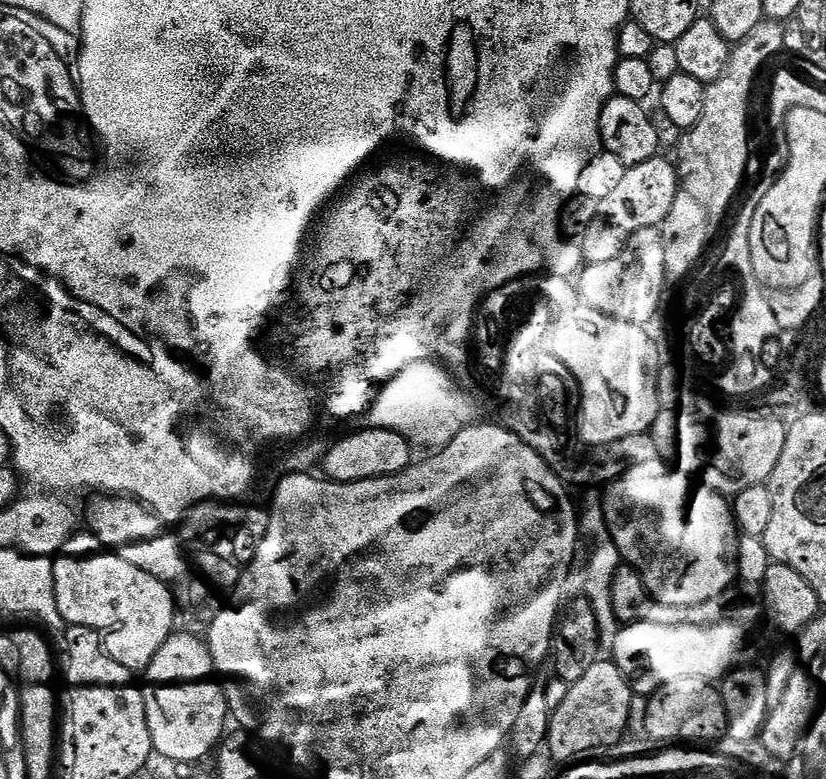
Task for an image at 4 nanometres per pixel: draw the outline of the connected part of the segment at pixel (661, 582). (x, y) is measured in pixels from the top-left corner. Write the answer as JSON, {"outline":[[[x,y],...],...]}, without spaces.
{"outline":[[[657,458],[650,462],[642,462],[642,466],[634,466],[625,476],[621,476],[619,480],[607,485],[607,487],[603,489],[604,509],[602,509],[602,515],[608,532],[612,536],[612,541],[618,546],[621,561],[623,561],[625,565],[635,568],[636,571],[639,572],[648,593],[658,602],[662,602],[666,606],[698,606],[702,602],[710,602],[710,598],[718,598],[718,594],[727,592],[729,588],[735,585],[738,579],[740,542],[733,505],[729,503],[729,501],[727,504],[727,502],[724,501],[727,499],[711,486],[695,488],[695,486],[692,485],[692,480],[693,477],[689,475],[689,473],[681,472],[673,467],[671,463]]]}

